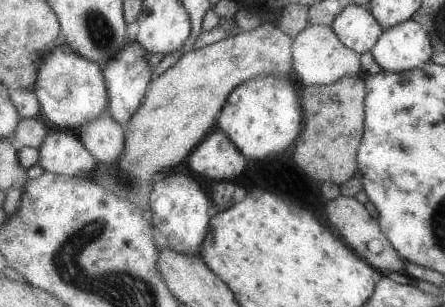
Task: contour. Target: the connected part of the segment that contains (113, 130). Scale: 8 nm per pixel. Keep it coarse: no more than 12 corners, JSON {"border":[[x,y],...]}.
{"border":[[108,112],[78,135],[103,164],[124,156],[126,129]]}

